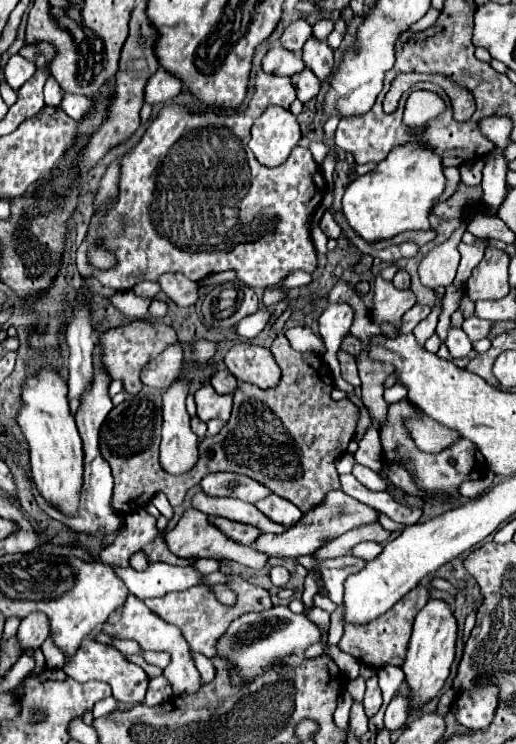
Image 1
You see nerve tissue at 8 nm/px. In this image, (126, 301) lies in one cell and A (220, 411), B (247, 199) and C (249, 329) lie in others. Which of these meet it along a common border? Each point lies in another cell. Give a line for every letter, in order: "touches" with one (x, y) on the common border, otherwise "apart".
A: apart
B: touches (124, 291)
C: apart

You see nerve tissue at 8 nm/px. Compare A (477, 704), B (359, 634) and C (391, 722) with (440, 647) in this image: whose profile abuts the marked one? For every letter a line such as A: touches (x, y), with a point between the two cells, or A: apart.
A: apart
B: touches (412, 631)
C: touches (409, 704)

